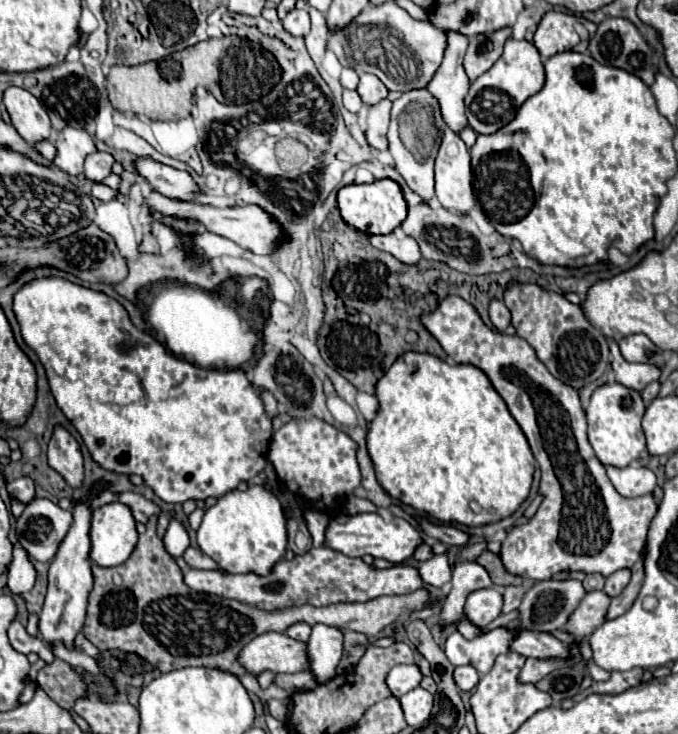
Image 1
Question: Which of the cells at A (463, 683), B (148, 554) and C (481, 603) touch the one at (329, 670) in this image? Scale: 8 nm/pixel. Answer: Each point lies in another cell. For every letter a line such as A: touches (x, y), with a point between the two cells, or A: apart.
A: apart
B: touches (328, 625)
C: apart

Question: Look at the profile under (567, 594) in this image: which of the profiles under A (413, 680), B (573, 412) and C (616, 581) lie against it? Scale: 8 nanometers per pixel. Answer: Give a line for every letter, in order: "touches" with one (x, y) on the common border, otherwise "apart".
A: apart
B: touches (542, 580)
C: apart

